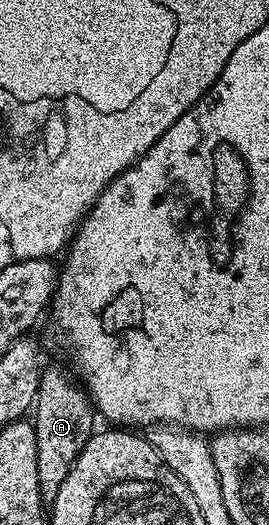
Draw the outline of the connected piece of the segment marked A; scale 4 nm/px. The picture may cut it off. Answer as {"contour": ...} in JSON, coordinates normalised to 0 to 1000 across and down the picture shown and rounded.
{"contour":[[[223,695],[167,697],[152,705],[145,745],[119,783],[145,933],[167,956],[186,958],[208,947],[275,874],[338,832],[349,817],[342,794],[349,773],[338,758],[286,720],[279,726],[264,710]]]}

